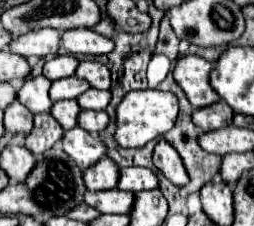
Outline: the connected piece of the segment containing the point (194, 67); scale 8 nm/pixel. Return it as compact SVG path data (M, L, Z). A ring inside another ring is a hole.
M192 54L182 56L176 62L174 80L186 92L186 96L194 108L206 108L220 100L220 96L212 90L210 80L208 80L212 68L214 68L212 62L200 58L200 56L192 56Z

